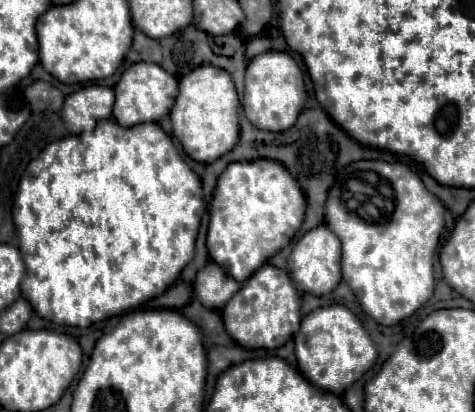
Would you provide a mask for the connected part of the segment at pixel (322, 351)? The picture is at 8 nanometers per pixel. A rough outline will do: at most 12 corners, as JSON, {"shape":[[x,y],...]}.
{"shape":[[344,305],[320,307],[294,336],[297,368],[342,395],[378,351]]}

